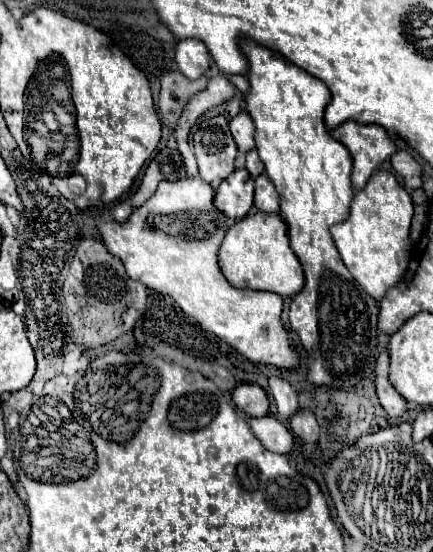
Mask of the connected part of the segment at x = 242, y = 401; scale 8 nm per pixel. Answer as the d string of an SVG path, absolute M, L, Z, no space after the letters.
M237 385L233 391L233 401L249 417L265 417L269 413L267 393L259 385Z

